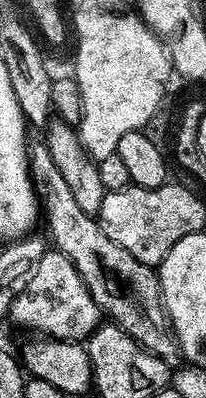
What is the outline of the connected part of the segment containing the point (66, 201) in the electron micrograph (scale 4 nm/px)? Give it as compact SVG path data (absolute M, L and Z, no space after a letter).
M32 142L27 152L27 166L31 169L33 186L42 210L47 215L47 227L51 230L54 250L60 251L77 269L81 281L89 289L93 301L97 301L100 312L115 326L119 327L133 341L140 343L145 350L157 357L172 360L176 354L175 333L171 330L171 321L163 307L163 294L159 291L159 276L156 268L146 267L133 253L125 253L121 245L109 241L99 228L96 216L84 213L77 206L73 192L69 189L65 177L61 177L53 156L49 154L46 142Z

